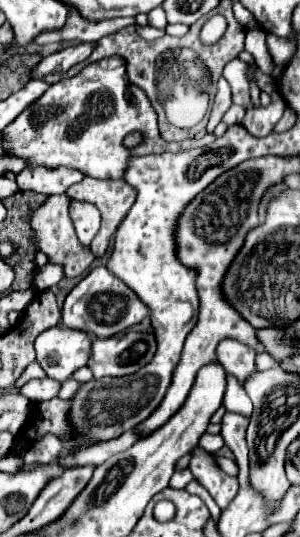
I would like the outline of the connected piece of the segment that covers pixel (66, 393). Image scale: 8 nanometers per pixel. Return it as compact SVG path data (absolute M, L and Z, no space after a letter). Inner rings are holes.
M70 377L66 381L62 382L61 392L59 392L57 396L61 396L61 400L69 400L69 398L71 398L71 396L77 392L77 388L79 388L79 386L80 383Z

